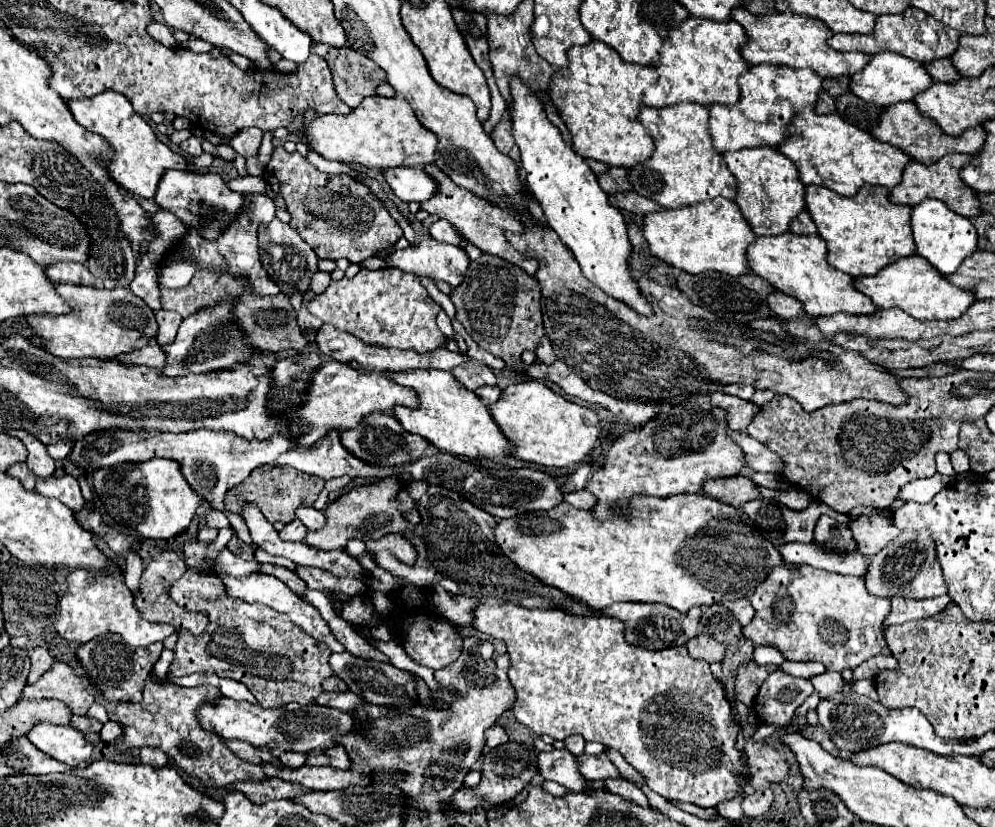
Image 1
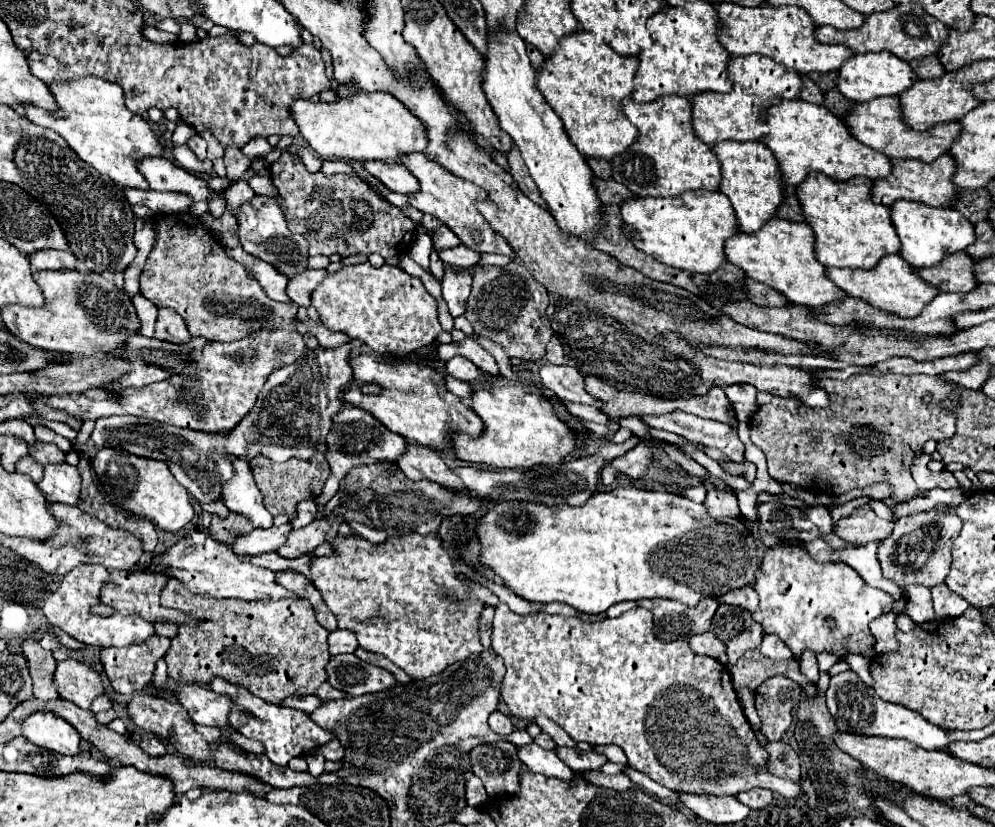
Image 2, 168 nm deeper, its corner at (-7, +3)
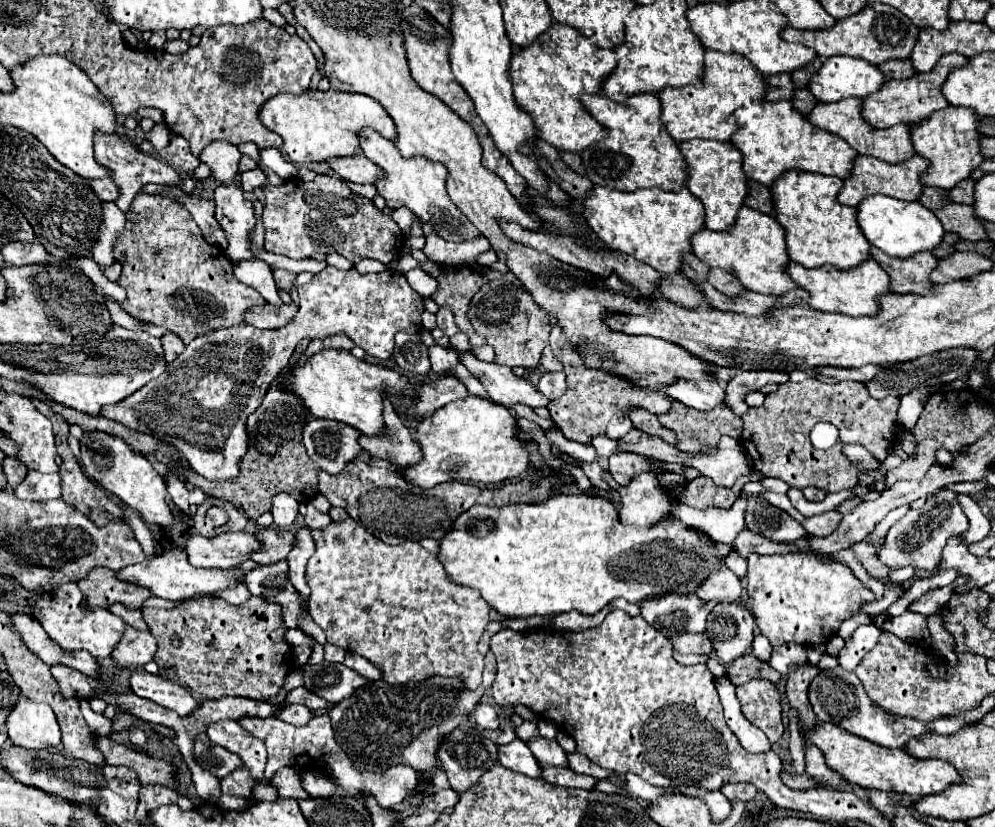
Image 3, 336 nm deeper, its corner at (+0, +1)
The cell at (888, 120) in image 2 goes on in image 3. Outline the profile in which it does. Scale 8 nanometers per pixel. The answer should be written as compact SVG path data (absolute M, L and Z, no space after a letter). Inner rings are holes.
M844 98L840 102L830 102L830 104L818 102L812 108L812 112L806 116L806 120L810 120L814 126L818 126L822 130L828 130L828 132L840 136L854 150L858 150L858 154L868 154L868 156L874 156L874 158L890 162L890 164L898 164L898 162L904 162L906 158L914 156L914 148L910 146L910 138L908 138L908 130L910 130L908 124L898 124L892 128L878 130L878 128L872 128L870 124L864 122L860 110L862 110L860 98Z

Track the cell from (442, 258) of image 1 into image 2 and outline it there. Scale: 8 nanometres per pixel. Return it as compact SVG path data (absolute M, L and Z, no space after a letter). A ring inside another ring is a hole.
M443 262L445 278L443 278L443 298L453 316L461 316L465 312L465 302L471 292L471 272L461 266L453 266Z

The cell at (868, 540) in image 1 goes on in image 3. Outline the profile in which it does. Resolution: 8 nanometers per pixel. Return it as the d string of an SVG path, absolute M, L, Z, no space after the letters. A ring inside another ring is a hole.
M832 510L832 512L824 512L824 514L806 518L802 522L802 526L810 536L826 536L826 534L834 532L834 526L838 526L838 518L842 518L842 514Z

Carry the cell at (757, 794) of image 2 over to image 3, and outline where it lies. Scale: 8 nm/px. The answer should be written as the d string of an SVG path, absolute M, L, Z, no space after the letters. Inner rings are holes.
M726 784L720 788L720 792L730 800L742 800L742 802L750 802L756 796L756 788L752 784Z

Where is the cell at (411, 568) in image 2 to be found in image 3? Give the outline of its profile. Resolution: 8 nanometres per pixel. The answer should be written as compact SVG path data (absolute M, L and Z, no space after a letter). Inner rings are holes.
M346 518L340 522L332 520L326 528L312 530L312 538L316 544L316 552L308 560L308 566L306 566L306 584L312 590L308 612L314 618L314 622L326 632L330 644L336 644L344 650L354 650L356 654L360 654L362 658L372 662L376 668L382 668L382 680L388 684L422 682L422 680L434 678L434 676L446 676L446 678L460 678L462 676L464 690L476 690L480 686L482 670L484 670L484 656L478 652L478 640L490 622L490 616L488 616L490 606L488 606L488 602L482 602L482 596L478 594L478 590L466 590L466 586L452 586L452 582L446 578L446 574L442 574L442 564L436 560L436 554L430 554L428 550L418 546L418 542L404 540L396 546L384 544L380 538L374 538L370 532L366 532L362 526L358 526L352 518Z

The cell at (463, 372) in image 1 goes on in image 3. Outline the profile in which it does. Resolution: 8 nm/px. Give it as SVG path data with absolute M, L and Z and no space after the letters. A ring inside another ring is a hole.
M432 344L428 348L428 358L430 358L430 366L432 366L432 372L434 374L446 374L448 368L456 366L460 360L456 356L456 352L452 348L442 348L438 344Z

